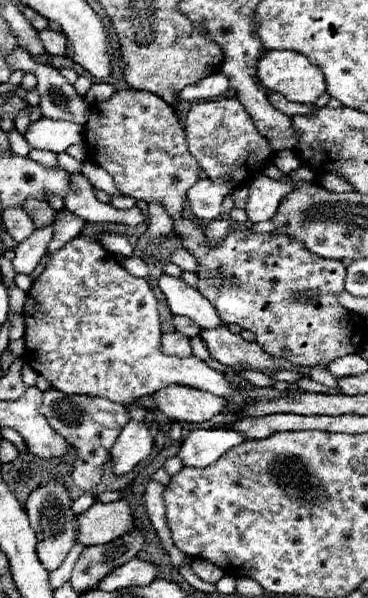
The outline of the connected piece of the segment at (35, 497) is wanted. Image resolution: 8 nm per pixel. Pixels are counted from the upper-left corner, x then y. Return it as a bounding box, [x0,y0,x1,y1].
[26,479,78,571]

